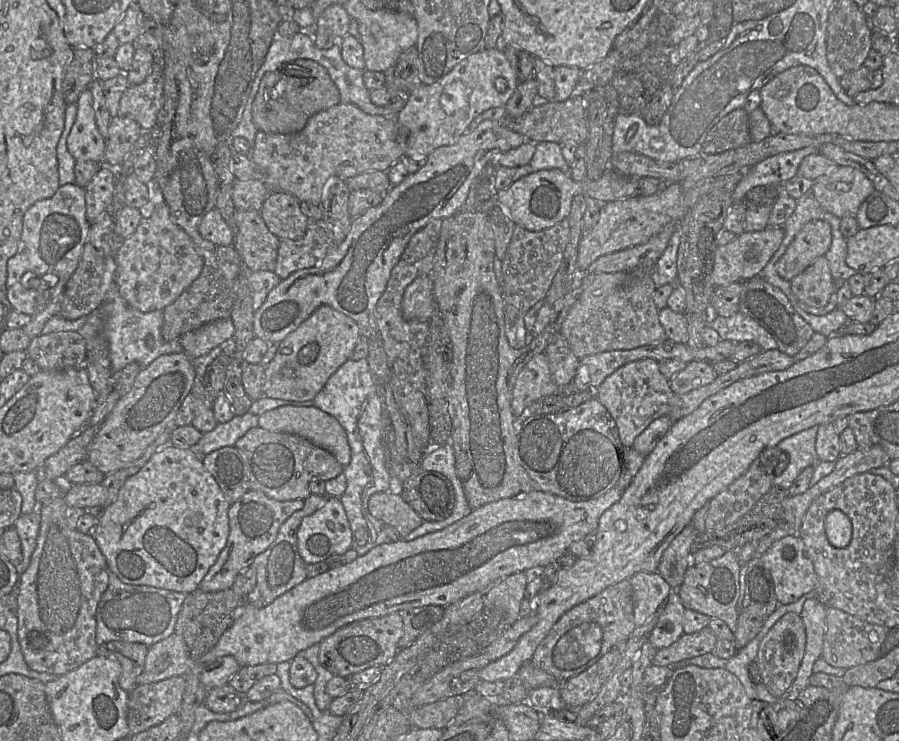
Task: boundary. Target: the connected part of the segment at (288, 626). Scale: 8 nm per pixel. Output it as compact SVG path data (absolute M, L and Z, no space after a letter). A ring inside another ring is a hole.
M614 486L605 494L596 499L586 501L570 501L552 493L533 490L525 494L520 494L516 497L504 498L487 503L479 508L473 509L468 515L447 526L446 528L425 534L412 541L399 539L397 541L380 544L369 550L366 554L358 556L355 560L348 564L336 566L324 573L318 574L313 578L305 579L303 582L277 597L272 603L265 607L258 608L246 602L245 605L237 611L236 619L233 621L232 625L222 634L218 643L201 658L201 664L203 667L204 665L210 665L218 658L223 656L233 656L241 667L290 662L296 655L298 655L300 651L303 651L312 645L319 644L325 638L333 634L336 630L352 622L367 618L382 617L390 613L399 612L401 610L408 610L427 605L436 605L445 608L446 606L455 603L474 592L486 591L490 586L497 583L506 576L535 567L552 565L552 563L564 552L569 551L568 549L572 542L580 540L588 534L595 533L601 515L605 510L607 510L620 499L623 491L624 490L620 489L619 487Z

